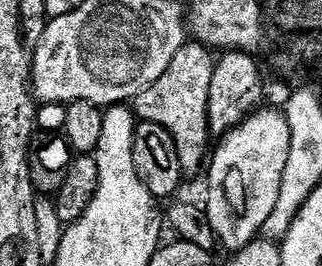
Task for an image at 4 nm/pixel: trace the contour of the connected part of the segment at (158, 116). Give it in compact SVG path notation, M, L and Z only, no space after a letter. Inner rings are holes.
M187 42L179 52L176 52L167 72L164 72L160 80L138 94L132 104L135 115L141 121L160 124L162 127L170 124L170 128L174 128L172 136L178 138L176 144L180 144L180 149L177 151L179 156L182 156L181 170L188 178L201 166L203 169L208 156L208 146L206 150L206 144L210 140L207 124L208 89L211 87L214 75L214 64L213 53L207 47L195 42ZM180 80L190 82L190 92L188 90L180 92ZM198 92L200 92L200 102L198 102Z

